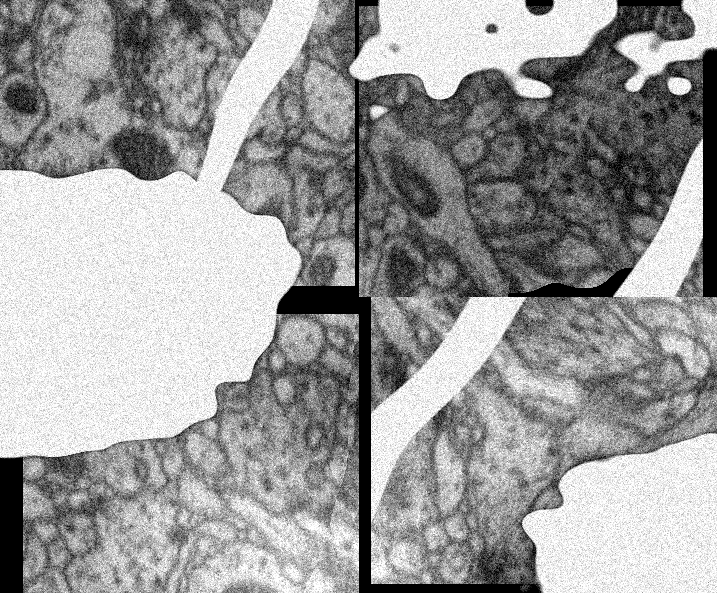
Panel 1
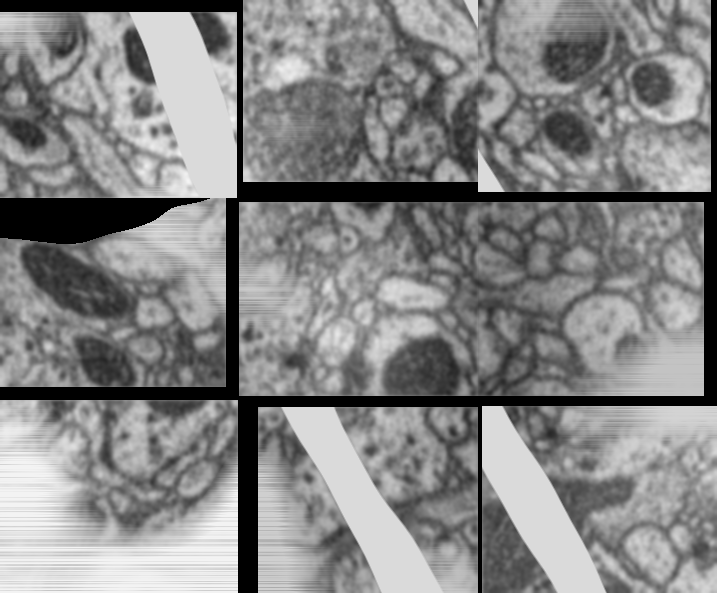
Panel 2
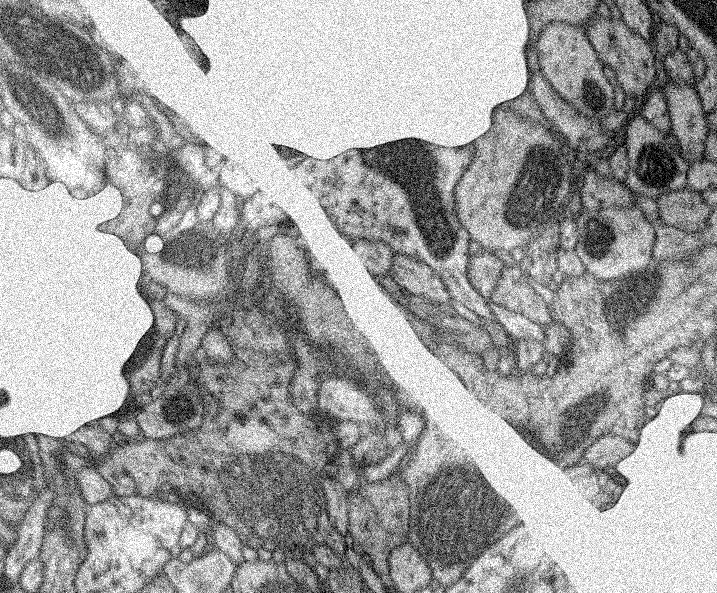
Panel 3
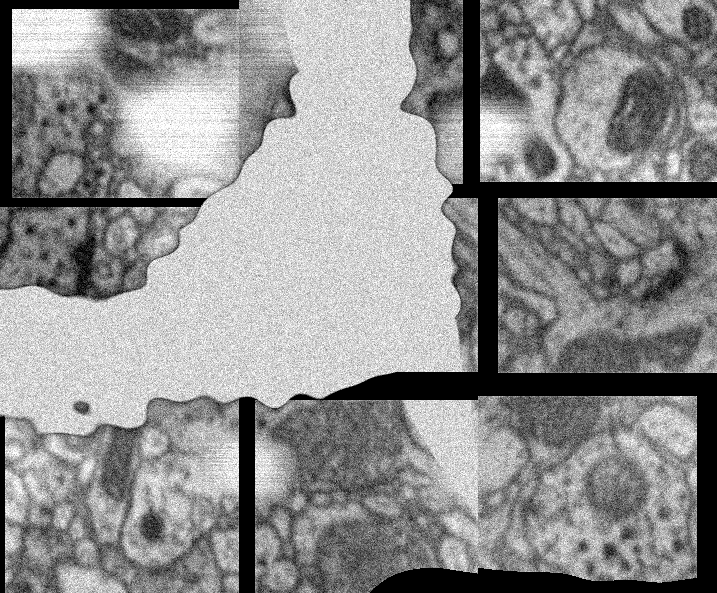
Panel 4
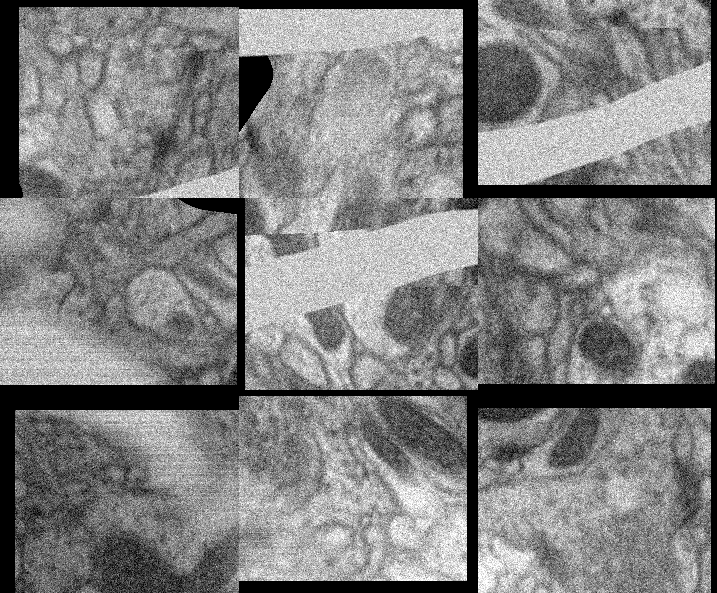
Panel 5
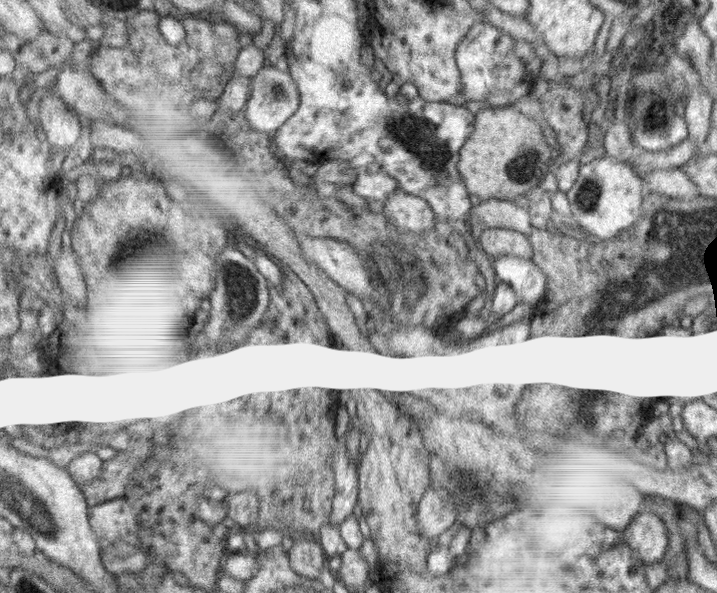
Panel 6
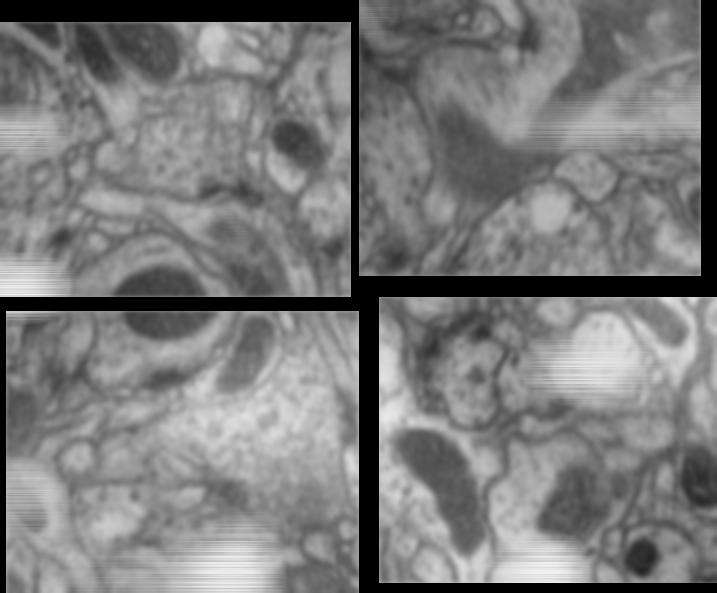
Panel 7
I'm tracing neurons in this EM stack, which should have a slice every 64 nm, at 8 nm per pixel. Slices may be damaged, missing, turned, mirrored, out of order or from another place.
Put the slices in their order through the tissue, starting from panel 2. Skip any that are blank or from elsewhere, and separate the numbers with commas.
2, 4, 3, 5, 7, 1, 6

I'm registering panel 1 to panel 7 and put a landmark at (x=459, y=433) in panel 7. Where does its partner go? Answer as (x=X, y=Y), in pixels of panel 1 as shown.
(x=170, y=133)

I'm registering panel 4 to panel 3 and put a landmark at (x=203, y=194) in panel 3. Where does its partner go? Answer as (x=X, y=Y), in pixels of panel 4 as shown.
(x=256, y=135)

